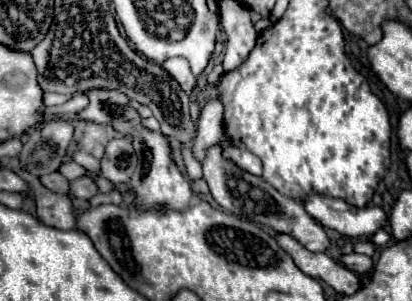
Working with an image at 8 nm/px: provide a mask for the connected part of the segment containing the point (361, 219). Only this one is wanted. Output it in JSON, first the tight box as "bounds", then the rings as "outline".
{"bounds":[301,193,387,237],"outline":[[[309,193],[309,197],[301,203],[315,221],[319,221],[323,227],[335,229],[345,237],[373,235],[387,221],[387,215],[381,207],[357,209],[341,199],[325,197],[319,193]]]}

